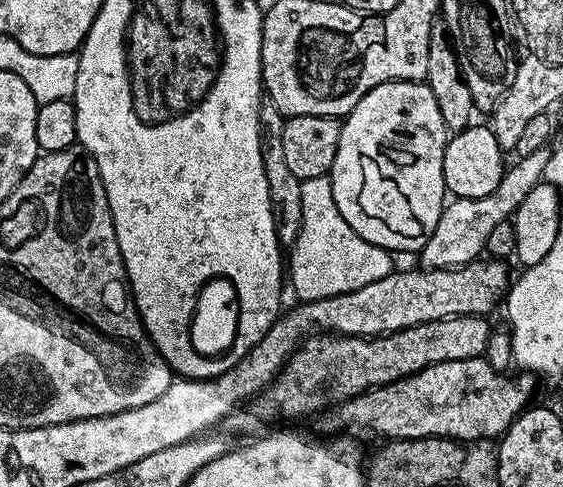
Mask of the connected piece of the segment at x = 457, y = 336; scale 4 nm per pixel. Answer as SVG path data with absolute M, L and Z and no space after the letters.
M455 314L452 318L423 322L374 338L355 338L353 334L331 332L311 335L297 345L280 375L261 394L251 399L246 408L228 415L226 426L232 430L256 430L260 422L300 418L303 414L316 414L319 410L331 411L341 402L348 402L375 386L397 382L427 366L442 364L446 360L483 358L493 331L488 321L487 317L479 314Z

